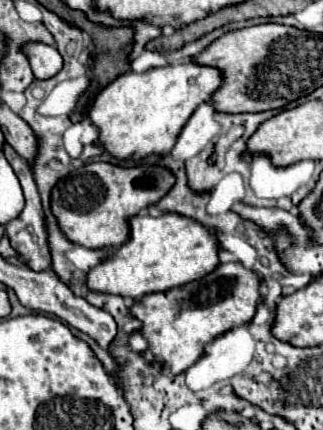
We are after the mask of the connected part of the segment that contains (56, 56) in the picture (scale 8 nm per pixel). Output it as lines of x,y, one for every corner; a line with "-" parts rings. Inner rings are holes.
28,41
22,45
22,53
28,57
36,79
48,79
62,69
62,55
54,49
54,45

